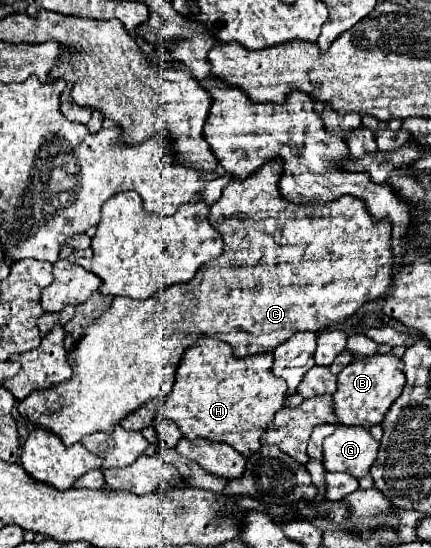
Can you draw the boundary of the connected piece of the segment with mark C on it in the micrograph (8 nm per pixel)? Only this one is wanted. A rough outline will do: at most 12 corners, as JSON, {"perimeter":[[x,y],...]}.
{"perimeter":[[233,179],[223,255],[115,297],[73,377],[17,411],[67,447],[165,397],[201,337],[237,359],[387,293],[391,223]]}

